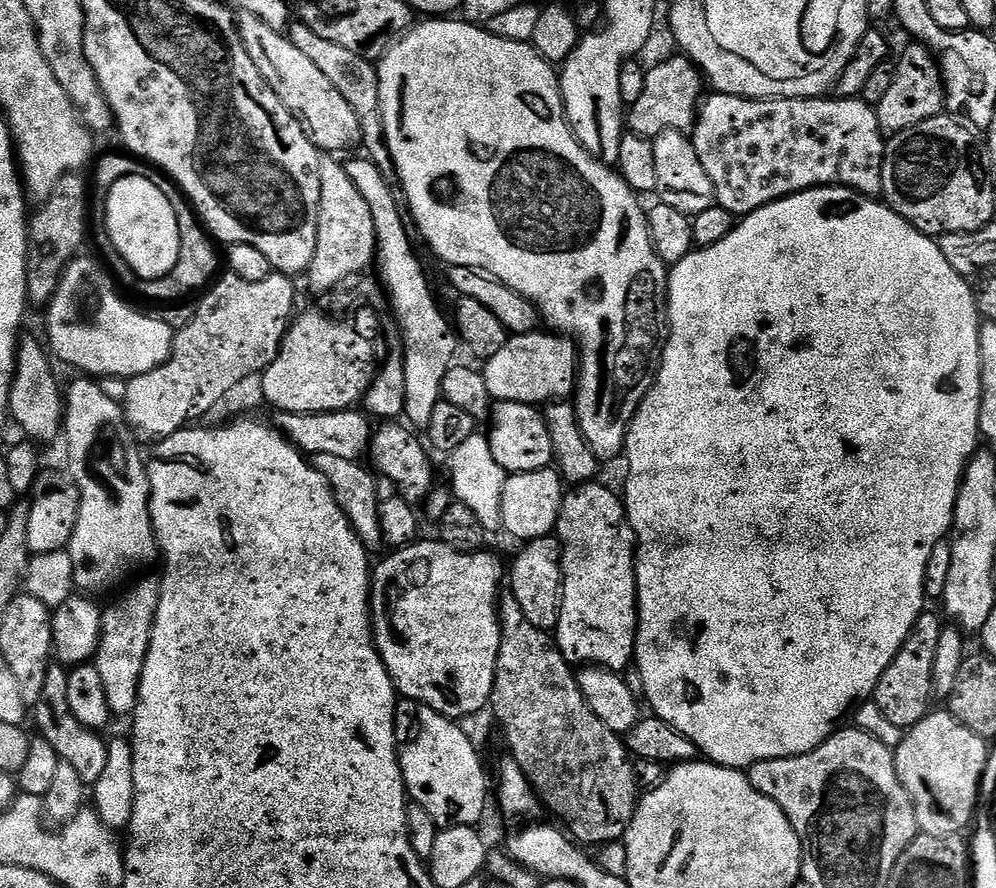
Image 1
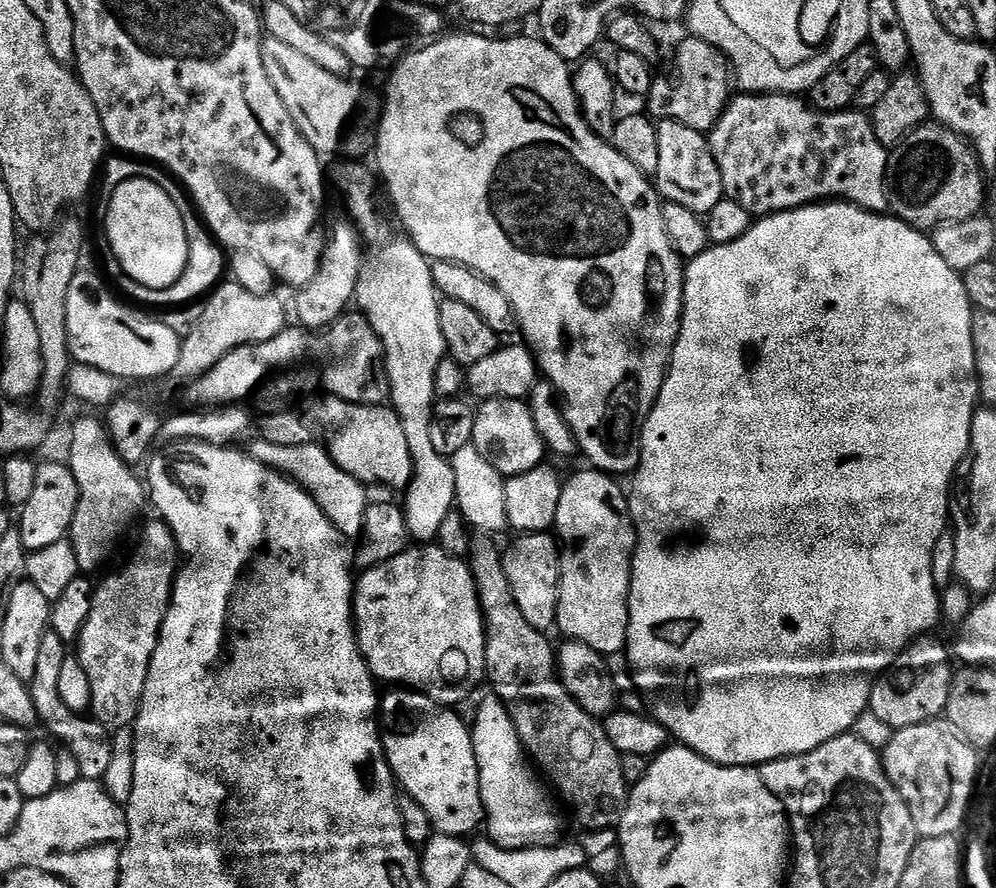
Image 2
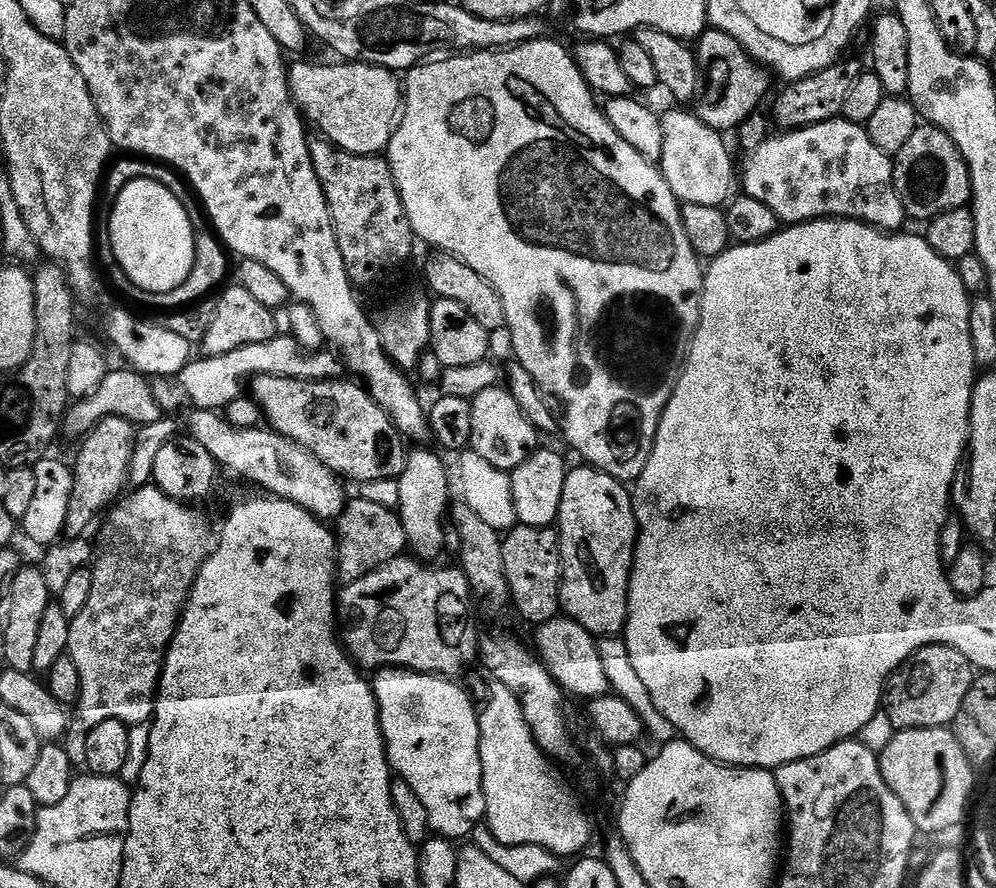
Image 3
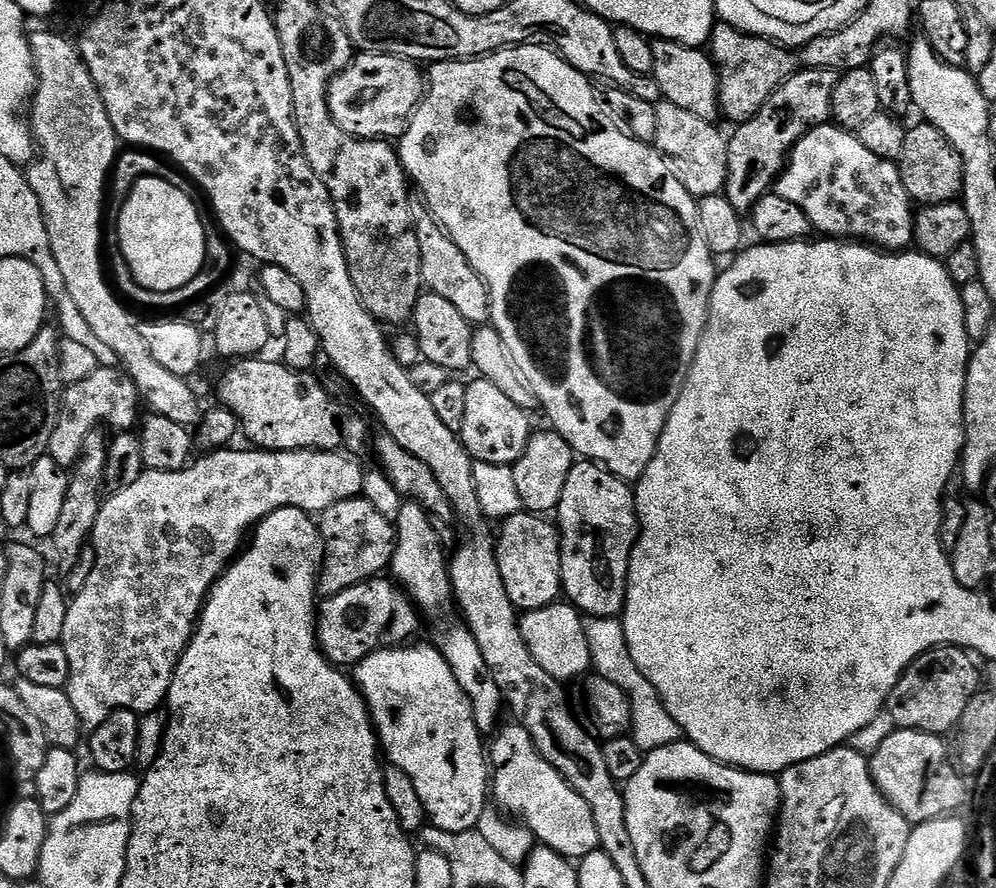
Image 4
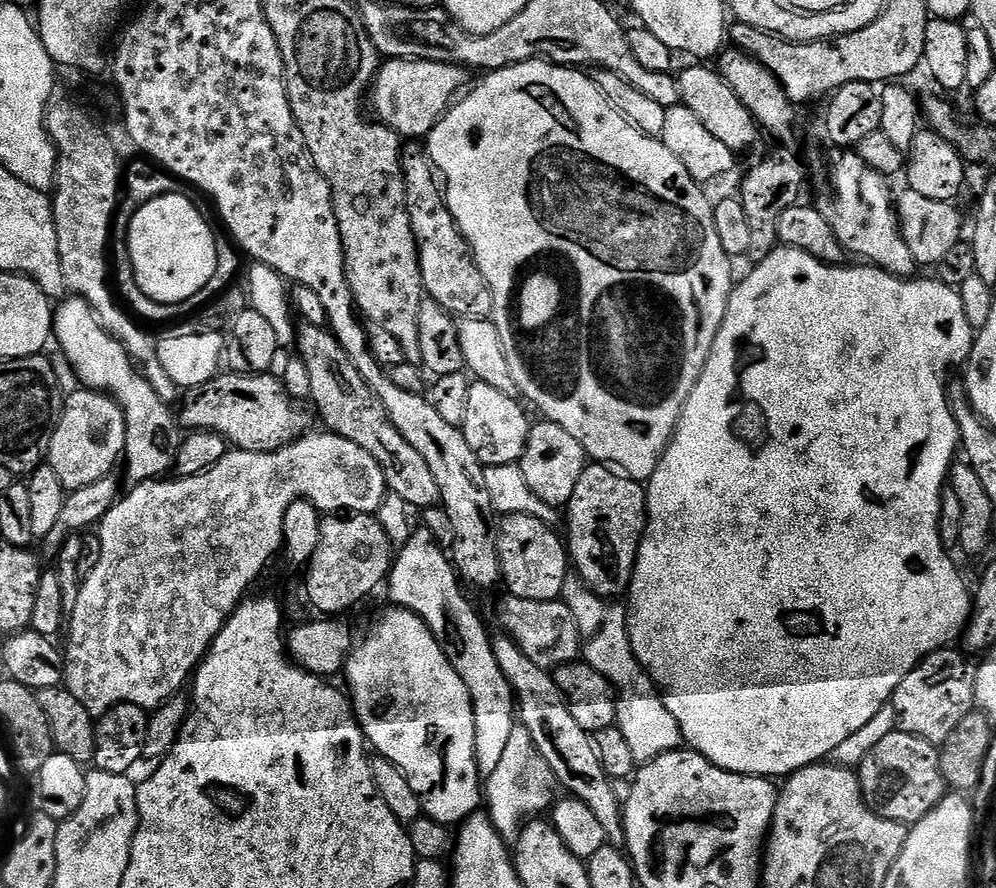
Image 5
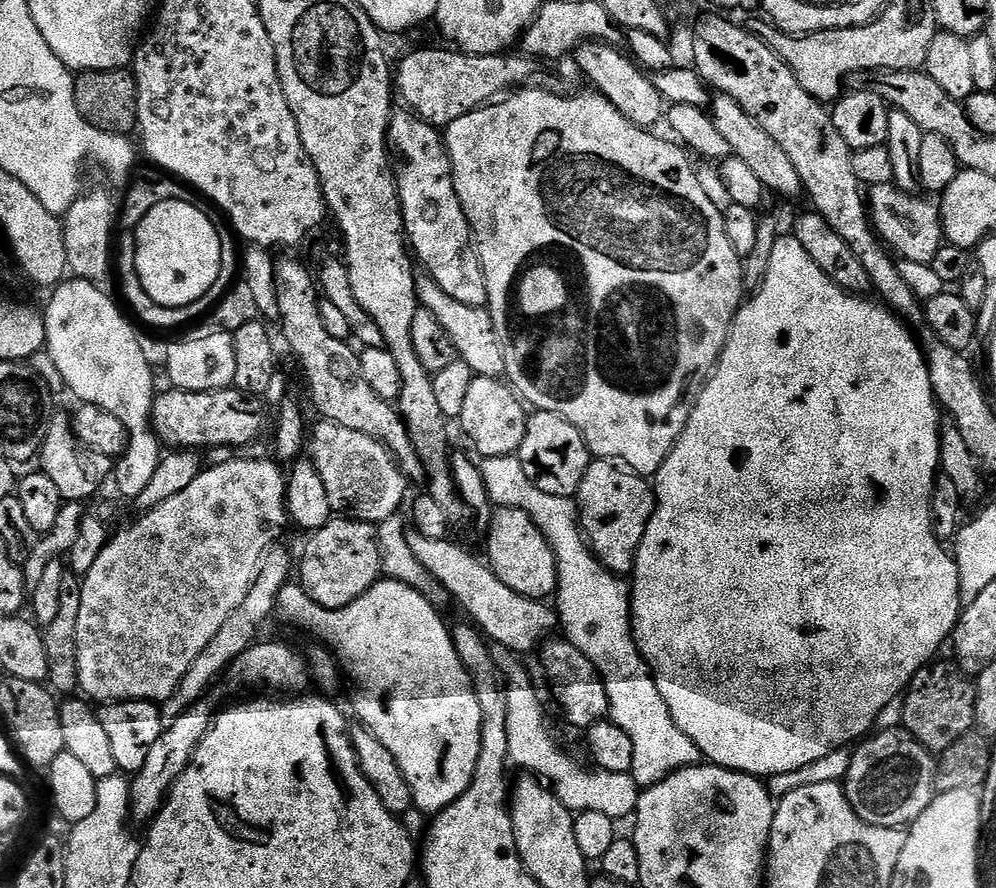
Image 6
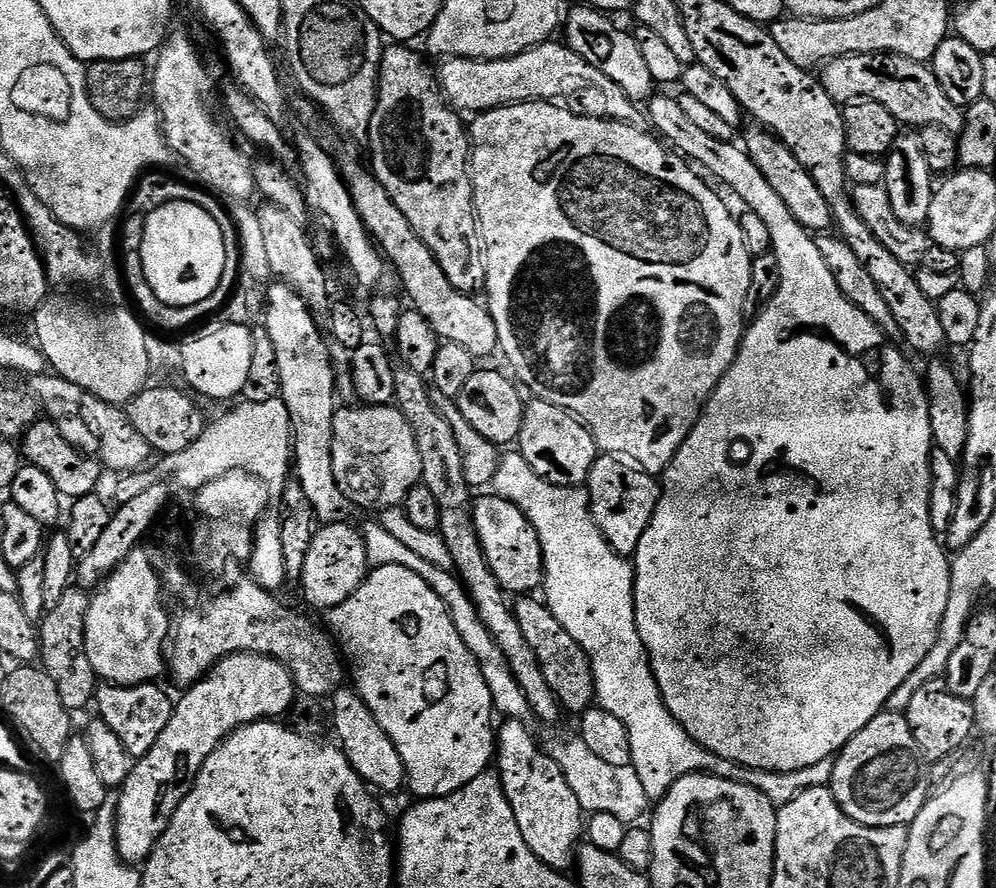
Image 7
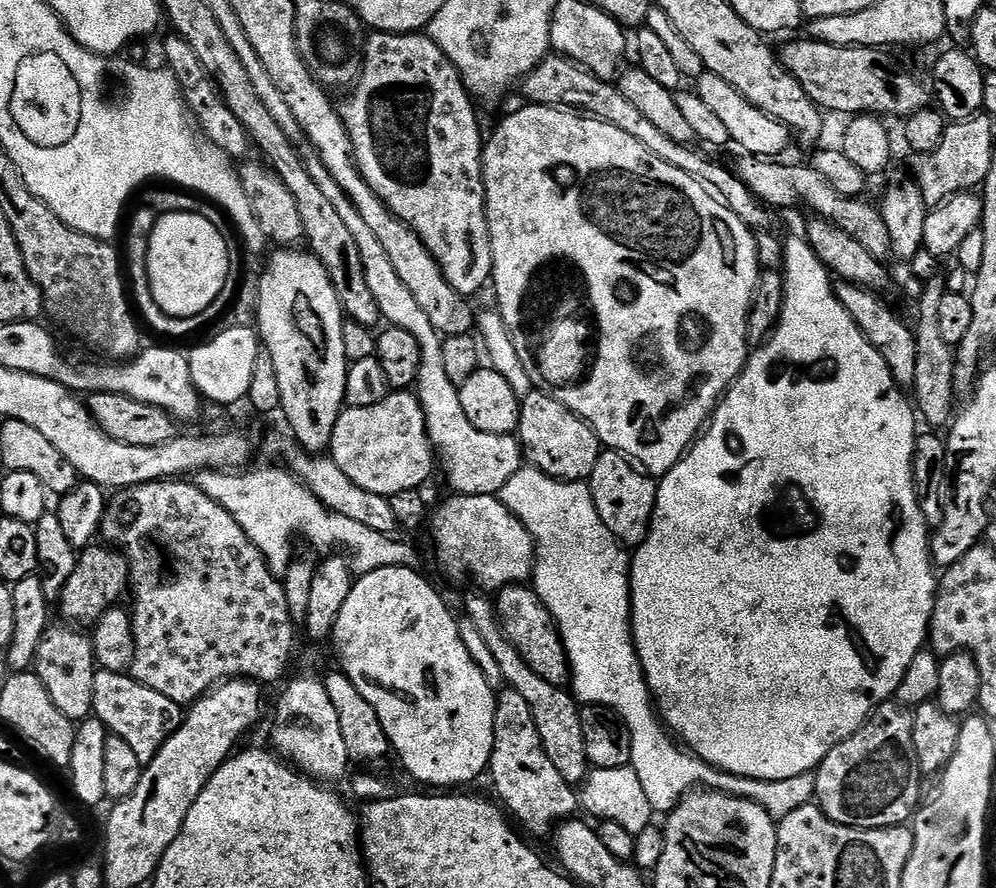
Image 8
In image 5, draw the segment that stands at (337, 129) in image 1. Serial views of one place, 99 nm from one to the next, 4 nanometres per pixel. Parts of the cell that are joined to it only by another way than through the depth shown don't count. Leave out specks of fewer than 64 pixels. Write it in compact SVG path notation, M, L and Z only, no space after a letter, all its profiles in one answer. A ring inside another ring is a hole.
M385 59L377 68L376 77L370 85L370 100L372 96L372 108L376 111L375 119L402 138L427 137L457 97L469 87L468 76L469 69L463 68L460 64Z

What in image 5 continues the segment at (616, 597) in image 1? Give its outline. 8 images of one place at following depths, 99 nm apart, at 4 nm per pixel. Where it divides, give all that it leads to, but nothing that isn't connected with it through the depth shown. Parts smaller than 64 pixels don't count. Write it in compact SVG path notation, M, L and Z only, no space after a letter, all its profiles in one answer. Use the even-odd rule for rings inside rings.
M599 462L589 463L578 478L578 486L574 486L567 512L566 547L575 575L597 596L623 597L632 583L636 551L648 523L645 485Z

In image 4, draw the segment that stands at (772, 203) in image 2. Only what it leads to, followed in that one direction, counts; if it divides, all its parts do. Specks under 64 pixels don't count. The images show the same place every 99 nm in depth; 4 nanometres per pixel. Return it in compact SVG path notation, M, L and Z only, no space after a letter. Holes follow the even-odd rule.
M832 122L815 128L797 142L784 171L780 173L780 179L774 185L774 192L786 198L786 202L794 202L794 206L810 218L813 229L828 238L863 242L886 252L907 252L916 239L914 202L908 197L899 167L891 160L878 158L878 154L862 146L857 133L848 132Z

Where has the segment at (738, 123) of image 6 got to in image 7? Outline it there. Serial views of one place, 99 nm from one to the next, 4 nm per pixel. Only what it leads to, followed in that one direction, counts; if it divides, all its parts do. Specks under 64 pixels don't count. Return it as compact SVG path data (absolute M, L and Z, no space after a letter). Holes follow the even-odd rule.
M767 130L756 131L760 132L750 133L742 144L748 157L754 162L754 166L758 166L758 170L762 170L762 178L766 178L766 182L770 182L770 186L774 186L778 198L782 198L782 202L786 202L786 210L790 210L790 214L794 214L794 218L804 227L805 232L809 234L827 233L834 224L832 211L826 198L822 198L822 190L818 190L818 186L814 186L814 178L810 178L810 174L804 169L802 162L798 162L798 158L794 158L792 151L777 136L773 136Z

